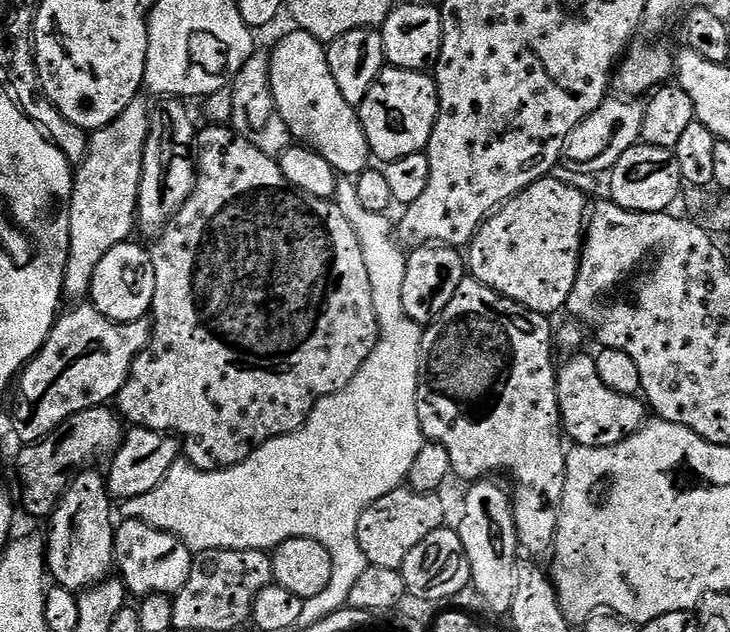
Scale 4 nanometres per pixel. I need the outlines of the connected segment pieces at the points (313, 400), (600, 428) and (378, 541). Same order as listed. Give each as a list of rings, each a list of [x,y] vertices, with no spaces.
[[[204,126],[199,129],[198,135],[194,141],[194,163],[196,166],[196,184],[192,188],[188,201],[185,202],[176,212],[162,231],[156,237],[156,245],[151,245],[152,262],[155,273],[155,291],[153,304],[150,313],[150,335],[148,344],[134,358],[132,363],[132,372],[128,375],[128,380],[122,386],[122,390],[116,395],[114,408],[117,413],[133,428],[149,428],[155,432],[169,433],[182,441],[182,456],[188,463],[192,464],[199,472],[221,472],[227,468],[233,468],[242,463],[254,450],[258,450],[268,440],[273,440],[279,436],[285,436],[291,432],[299,432],[301,426],[307,424],[309,416],[316,411],[316,404],[319,400],[330,398],[336,392],[341,392],[346,385],[358,374],[358,370],[370,358],[374,346],[378,343],[380,328],[376,324],[376,315],[374,314],[374,298],[370,294],[370,274],[366,274],[366,262],[362,262],[362,246],[358,242],[358,234],[354,234],[354,226],[346,222],[346,214],[334,202],[329,202],[318,198],[317,196],[307,196],[305,192],[299,192],[293,188],[292,184],[282,174],[279,163],[273,157],[262,154],[262,150],[252,146],[250,142],[240,137],[231,127]]]
[[[572,354],[568,361],[563,365],[559,365],[558,371],[556,373],[556,393],[558,394],[558,406],[560,407],[560,423],[562,425],[562,432],[565,437],[568,436],[572,439],[571,443],[573,445],[582,448],[601,448],[602,446],[614,446],[618,442],[622,442],[630,434],[637,432],[641,426],[646,422],[646,404],[643,399],[637,398],[636,396],[623,396],[618,394],[614,390],[610,390],[610,386],[602,386],[602,378],[598,378],[598,366],[596,365],[595,355],[589,354],[589,356],[576,356],[580,354]]]
[[[401,486],[382,494],[378,502],[366,506],[362,518],[358,518],[358,546],[366,554],[369,564],[382,566],[385,570],[403,569],[410,550],[423,542],[434,530],[445,527],[443,495],[434,492],[415,492]]]

